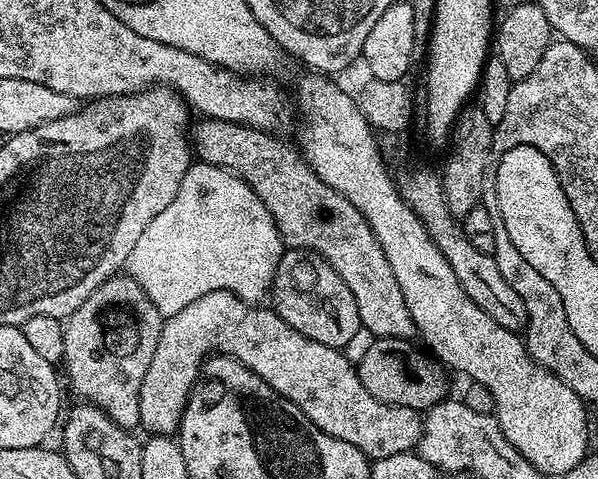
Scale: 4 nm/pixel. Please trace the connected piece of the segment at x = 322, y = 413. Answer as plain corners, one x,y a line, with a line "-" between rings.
223,289
222,291
210,291
194,303
186,303
182,311
178,311
173,317
167,318
161,324
158,335
158,347
154,347
154,359
150,359
150,367
142,379
142,387
138,395
138,415
140,416
139,428
149,429
152,435
172,435
180,428
180,419
184,414
184,407
188,402
188,396
192,393
192,386
198,380
200,366
204,364
209,355
223,355
238,359
254,375
261,377
278,395
290,399
306,419
310,419
326,435
334,435
334,439
342,439
358,451
365,453
372,461
386,459
386,455
398,455
399,453
411,453
420,442
420,427
422,417
419,412
410,407
382,403
362,387
357,366
352,363
347,355
334,347
326,347
326,343
314,343
314,339
306,339
286,319
277,315
275,309
259,304
243,301
238,295

